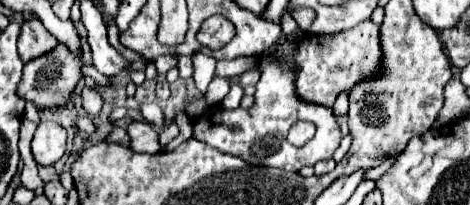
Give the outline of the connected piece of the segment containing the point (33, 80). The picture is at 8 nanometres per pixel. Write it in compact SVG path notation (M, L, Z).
M74 22L74 26L76 26L76 32L80 34L80 40L82 40L82 52L80 54L72 54L68 50L68 46L60 46L58 44L48 54L44 54L40 58L34 58L32 62L26 62L22 82L18 84L18 96L20 98L30 100L30 102L34 102L40 108L54 108L54 106L62 106L62 104L68 102L68 98L72 96L72 92L78 86L80 78L84 76L82 74L84 62L92 64L92 54L88 50L88 42L86 42L86 34L84 34L84 24L82 22Z

